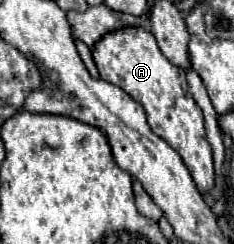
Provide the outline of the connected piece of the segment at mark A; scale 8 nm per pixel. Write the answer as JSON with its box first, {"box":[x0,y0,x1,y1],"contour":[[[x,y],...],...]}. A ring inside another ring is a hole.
{"box":[93,28,215,192],"contour":[[[123,28],[111,32],[93,46],[93,60],[103,80],[123,88],[145,108],[151,130],[165,138],[165,142],[169,142],[169,146],[183,158],[199,192],[211,192],[215,186],[215,170],[213,150],[203,128],[203,112],[189,92],[185,72],[161,54],[153,34],[145,28]]]}

